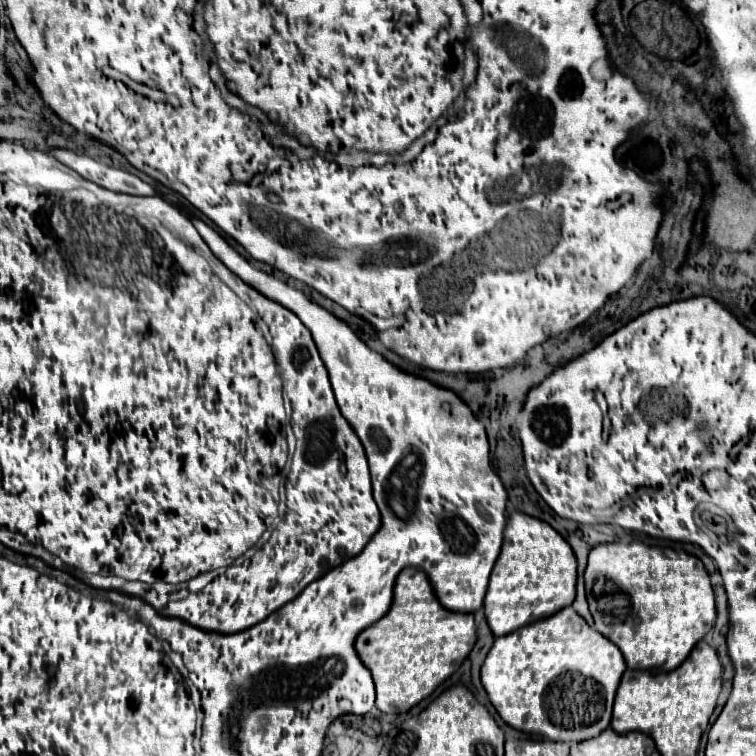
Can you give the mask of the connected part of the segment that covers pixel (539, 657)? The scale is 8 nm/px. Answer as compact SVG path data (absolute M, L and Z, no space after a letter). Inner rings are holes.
M568 606L544 620L536 620L534 624L522 626L512 634L496 638L482 664L482 686L488 692L488 698L500 718L512 728L528 734L540 734L554 742L584 742L596 738L610 726L612 702L624 670L626 662L622 658L622 652ZM566 674L580 674L582 678L590 678L600 684L602 690L598 690L598 696L588 696L590 692L586 690L566 690L572 686L560 684L560 678Z

